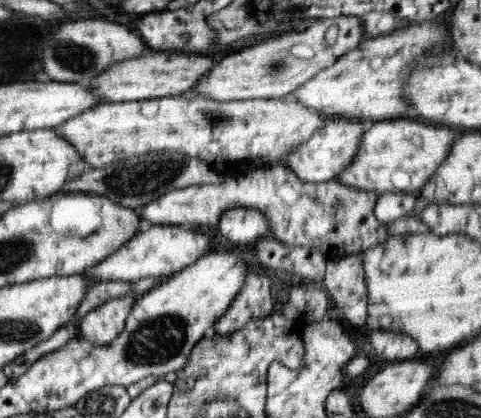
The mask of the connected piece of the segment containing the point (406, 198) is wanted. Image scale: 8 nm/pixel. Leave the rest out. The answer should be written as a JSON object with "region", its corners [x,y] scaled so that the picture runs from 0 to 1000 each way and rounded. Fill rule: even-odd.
{"region":[[[805,459],[792,464],[778,490],[778,512],[796,533],[827,526],[859,500],[867,474],[867,459]]]}

